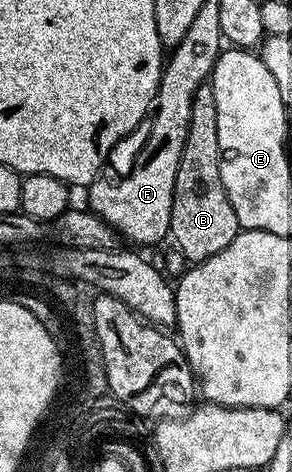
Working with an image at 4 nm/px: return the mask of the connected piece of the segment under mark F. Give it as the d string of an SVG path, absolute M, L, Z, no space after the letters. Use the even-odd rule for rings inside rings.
M199 18L192 22L192 26L188 26L188 34L184 34L179 44L173 45L171 52L174 53L171 56L169 53L165 61L162 77L154 95L152 119L149 121L150 133L147 134L146 141L143 142L142 149L139 150L138 157L130 168L130 173L120 177L119 180L99 178L89 185L89 211L102 216L104 222L108 222L108 226L112 226L123 241L131 240L134 244L158 244L170 235L176 170L180 166L180 154L184 154L184 142L188 138L188 122L192 122L192 98L196 98L196 90L200 90L200 86L211 79L214 64L220 55L219 37L215 35L212 28L210 33L210 28L204 21L205 19Z

